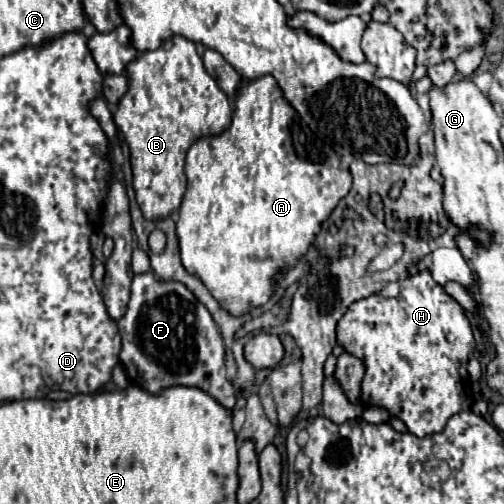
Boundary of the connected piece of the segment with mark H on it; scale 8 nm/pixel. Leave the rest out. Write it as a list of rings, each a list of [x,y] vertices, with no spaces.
[[[428,271],[412,275],[404,281],[404,291],[396,299],[378,299],[368,297],[358,303],[352,303],[338,327],[338,343],[366,361],[366,375],[362,379],[362,405],[384,407],[392,417],[398,417],[406,423],[408,431],[416,437],[426,437],[444,429],[446,421],[472,407],[474,395],[470,377],[466,371],[468,355],[474,349],[474,335],[470,321],[464,309],[438,285],[434,283]]]

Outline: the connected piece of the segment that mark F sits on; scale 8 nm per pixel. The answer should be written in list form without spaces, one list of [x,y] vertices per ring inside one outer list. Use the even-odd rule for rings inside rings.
[[[152,273],[136,275],[132,299],[124,319],[118,323],[122,337],[120,363],[132,385],[150,393],[172,385],[188,385],[206,391],[222,407],[234,409],[236,391],[226,377],[226,347],[220,327],[210,311],[178,281],[160,281]]]

